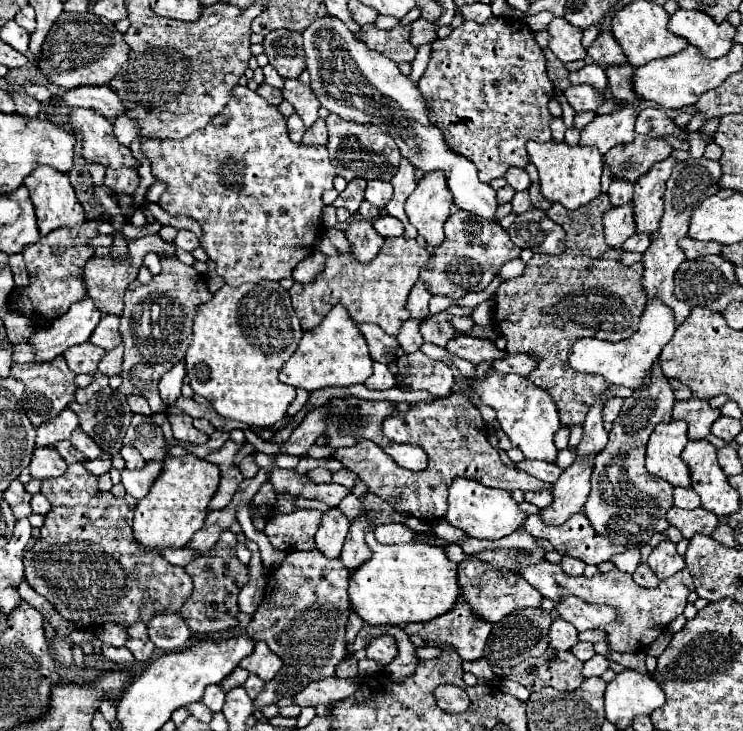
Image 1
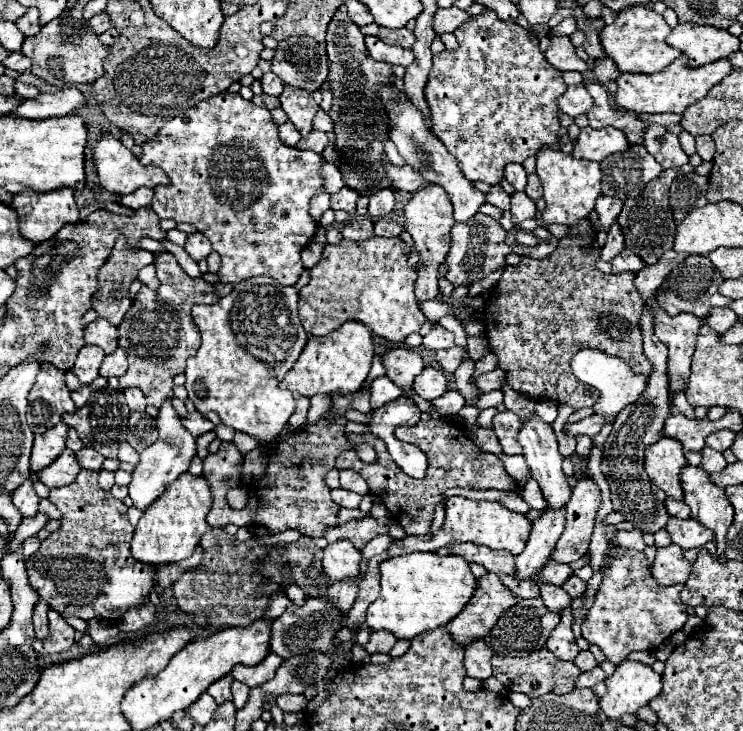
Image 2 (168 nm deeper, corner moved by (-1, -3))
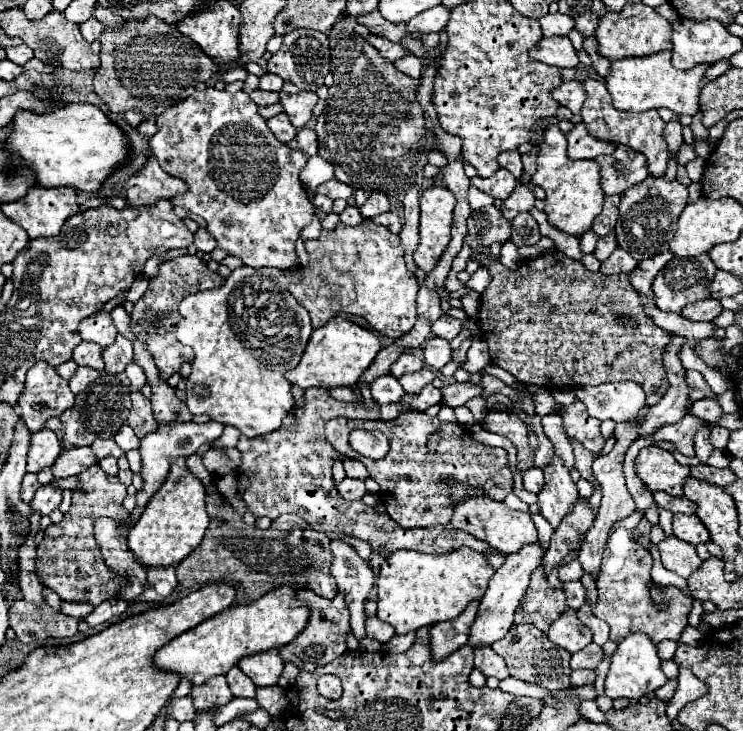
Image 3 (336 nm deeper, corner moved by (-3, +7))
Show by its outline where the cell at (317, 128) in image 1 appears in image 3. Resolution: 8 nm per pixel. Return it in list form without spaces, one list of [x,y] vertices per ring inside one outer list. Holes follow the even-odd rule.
[[[302,128],[302,130],[296,134],[296,138],[292,138],[292,140],[288,142],[288,148],[298,150],[298,152],[302,152],[302,154],[306,154],[306,156],[314,156],[316,150],[318,150],[318,138],[316,138],[314,130]]]

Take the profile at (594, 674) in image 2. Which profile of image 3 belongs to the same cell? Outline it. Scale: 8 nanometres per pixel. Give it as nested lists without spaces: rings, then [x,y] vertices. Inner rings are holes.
[[[574,670],[570,674],[570,682],[572,686],[586,686],[586,684],[594,684],[594,670]]]

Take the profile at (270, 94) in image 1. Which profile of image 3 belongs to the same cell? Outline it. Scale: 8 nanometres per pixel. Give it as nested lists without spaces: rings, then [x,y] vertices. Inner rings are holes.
[[[254,90],[254,92],[250,94],[250,98],[252,98],[252,102],[254,102],[256,106],[270,106],[270,104],[276,104],[276,102],[278,102],[280,94],[278,94],[278,92],[264,92],[264,90]]]

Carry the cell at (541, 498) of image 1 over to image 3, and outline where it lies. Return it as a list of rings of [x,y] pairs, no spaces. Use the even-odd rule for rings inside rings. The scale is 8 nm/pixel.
[[[530,468],[524,472],[524,490],[538,494],[544,486],[544,472],[540,468]]]

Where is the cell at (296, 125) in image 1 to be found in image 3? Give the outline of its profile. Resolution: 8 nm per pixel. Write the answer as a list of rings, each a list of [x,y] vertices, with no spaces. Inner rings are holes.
[[[284,112],[278,114],[278,116],[274,116],[274,118],[270,118],[270,120],[266,120],[266,124],[268,124],[268,128],[272,130],[272,134],[274,134],[282,144],[290,142],[290,140],[296,136],[296,132],[298,132],[298,130],[290,124],[290,120],[286,118]]]

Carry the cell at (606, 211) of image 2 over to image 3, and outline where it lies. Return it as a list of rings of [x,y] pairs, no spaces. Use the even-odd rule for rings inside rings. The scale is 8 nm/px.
[[[606,196],[604,198],[604,210],[596,216],[592,232],[596,232],[598,236],[606,236],[614,230],[616,220],[618,220],[618,204],[620,204],[620,196]]]

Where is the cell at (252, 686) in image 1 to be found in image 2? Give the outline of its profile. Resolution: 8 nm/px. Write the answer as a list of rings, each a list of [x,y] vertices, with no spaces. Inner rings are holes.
[[[238,680],[232,682],[232,696],[234,696],[232,702],[236,704],[236,708],[242,708],[242,706],[246,704],[248,692],[250,692],[250,688],[248,688],[246,684],[242,684],[242,682],[238,682]]]

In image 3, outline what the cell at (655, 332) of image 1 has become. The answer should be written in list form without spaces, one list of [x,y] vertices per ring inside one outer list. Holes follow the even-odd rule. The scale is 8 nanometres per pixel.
[[[608,382],[600,386],[576,388],[576,398],[584,402],[588,414],[598,420],[630,422],[646,406],[644,390],[636,382]]]

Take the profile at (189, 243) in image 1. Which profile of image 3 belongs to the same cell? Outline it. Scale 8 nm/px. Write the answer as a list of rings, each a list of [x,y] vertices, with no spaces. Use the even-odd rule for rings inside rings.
[[[200,228],[196,234],[194,234],[194,246],[204,252],[204,254],[210,254],[214,248],[216,248],[216,242],[214,238],[210,236],[210,232],[206,228]]]

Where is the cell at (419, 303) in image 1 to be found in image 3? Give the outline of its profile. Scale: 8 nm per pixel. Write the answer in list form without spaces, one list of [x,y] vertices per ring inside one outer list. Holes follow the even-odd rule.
[[[432,186],[420,196],[420,244],[414,252],[414,260],[424,272],[434,268],[434,262],[438,262],[450,242],[454,206],[456,198],[448,188]]]

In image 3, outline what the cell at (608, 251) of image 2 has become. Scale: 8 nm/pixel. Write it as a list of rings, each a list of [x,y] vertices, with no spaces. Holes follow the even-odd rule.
[[[610,232],[610,234],[606,234],[606,236],[602,236],[602,238],[598,240],[596,250],[594,250],[594,256],[596,256],[600,262],[604,262],[614,250],[616,250],[616,236],[614,236],[614,232]]]

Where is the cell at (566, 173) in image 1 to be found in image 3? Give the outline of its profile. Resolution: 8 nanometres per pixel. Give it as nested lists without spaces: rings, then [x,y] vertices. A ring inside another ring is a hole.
[[[552,126],[544,134],[538,154],[538,170],[532,176],[532,184],[540,186],[546,192],[546,216],[548,222],[572,236],[582,236],[592,228],[594,218],[602,212],[604,194],[600,188],[600,170],[594,160],[570,160],[566,156],[566,136],[558,126]]]

